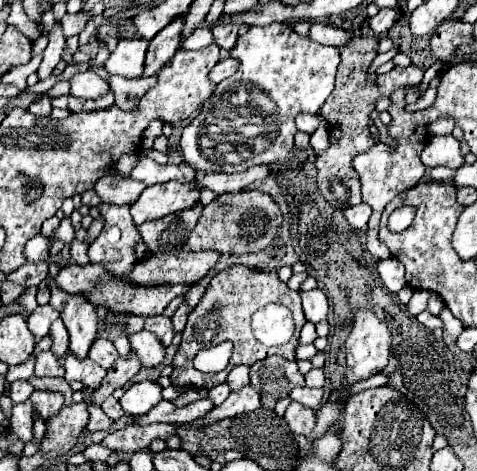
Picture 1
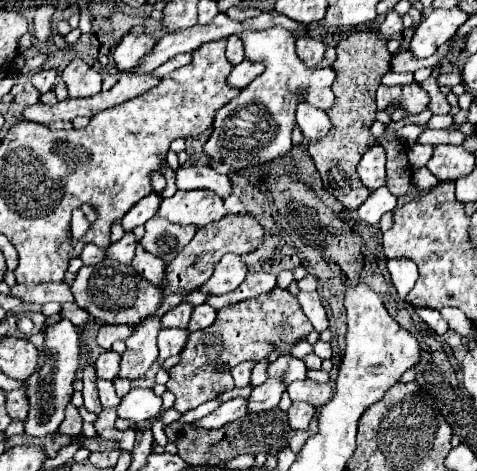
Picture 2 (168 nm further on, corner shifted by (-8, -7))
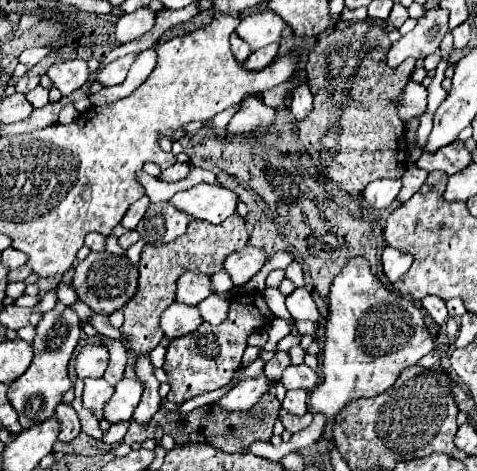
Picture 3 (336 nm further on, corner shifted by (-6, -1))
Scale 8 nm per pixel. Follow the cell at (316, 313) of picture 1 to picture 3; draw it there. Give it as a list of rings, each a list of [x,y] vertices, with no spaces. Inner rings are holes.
[[[296,288],[290,296],[286,296],[286,307],[292,318],[299,320],[312,320],[318,322],[318,308],[306,288]]]

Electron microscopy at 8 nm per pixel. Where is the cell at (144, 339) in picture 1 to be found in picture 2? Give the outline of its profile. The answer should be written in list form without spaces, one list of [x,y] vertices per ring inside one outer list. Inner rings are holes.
[[[160,330],[158,334],[158,350],[160,350],[160,356],[158,360],[164,362],[166,358],[174,356],[174,354],[180,354],[182,348],[184,348],[184,342],[186,342],[186,336],[188,332],[178,332],[178,330]]]

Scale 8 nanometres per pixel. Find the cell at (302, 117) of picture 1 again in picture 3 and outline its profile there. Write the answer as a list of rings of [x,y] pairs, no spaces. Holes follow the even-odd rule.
[[[298,84],[292,90],[290,110],[296,116],[296,120],[304,120],[310,114],[310,110],[312,110],[312,94],[310,94],[310,90],[308,90],[306,84]]]

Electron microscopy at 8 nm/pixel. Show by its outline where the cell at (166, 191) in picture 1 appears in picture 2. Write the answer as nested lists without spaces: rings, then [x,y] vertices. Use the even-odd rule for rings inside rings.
[[[178,190],[170,198],[162,198],[156,216],[172,220],[180,226],[204,226],[228,214],[220,196],[212,190]]]

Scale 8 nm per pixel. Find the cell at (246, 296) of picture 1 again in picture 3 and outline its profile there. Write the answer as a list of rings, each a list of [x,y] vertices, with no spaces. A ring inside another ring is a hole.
[[[246,294],[246,296],[240,296],[236,300],[232,300],[230,304],[230,314],[226,318],[226,322],[222,322],[220,326],[200,326],[196,332],[192,334],[186,334],[182,338],[174,338],[168,348],[166,348],[166,362],[164,362],[164,370],[166,374],[170,376],[170,394],[168,394],[168,400],[170,402],[176,402],[176,404],[182,404],[198,394],[204,394],[204,392],[212,392],[212,390],[218,390],[222,388],[224,384],[230,382],[230,376],[232,372],[240,366],[240,360],[242,360],[242,352],[246,348],[246,338],[258,330],[260,326],[266,326],[274,316],[270,314],[264,298],[260,294]]]

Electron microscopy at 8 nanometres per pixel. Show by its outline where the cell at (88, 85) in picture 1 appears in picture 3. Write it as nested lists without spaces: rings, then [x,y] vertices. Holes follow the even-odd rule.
[[[80,58],[68,60],[68,62],[58,62],[48,68],[46,76],[52,80],[54,88],[58,88],[62,92],[62,96],[68,96],[86,84],[88,66],[86,66],[86,60],[80,60]]]

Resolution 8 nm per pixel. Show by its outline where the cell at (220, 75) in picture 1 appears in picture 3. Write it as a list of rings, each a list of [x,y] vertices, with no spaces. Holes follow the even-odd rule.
[[[274,42],[274,44],[268,44],[268,46],[252,52],[252,54],[248,56],[248,60],[244,62],[244,66],[246,66],[248,70],[262,70],[262,68],[266,68],[266,66],[276,58],[278,48],[280,48],[280,44]]]

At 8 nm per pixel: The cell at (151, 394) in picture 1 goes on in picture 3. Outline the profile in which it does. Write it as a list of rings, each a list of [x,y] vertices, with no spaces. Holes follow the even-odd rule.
[[[122,378],[116,384],[116,392],[112,394],[112,398],[104,406],[104,418],[110,424],[130,420],[138,402],[140,402],[140,396],[142,396],[142,384],[138,380]]]

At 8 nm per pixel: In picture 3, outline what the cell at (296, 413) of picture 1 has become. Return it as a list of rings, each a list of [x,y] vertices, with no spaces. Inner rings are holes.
[[[288,390],[282,408],[290,414],[304,416],[308,412],[308,392],[306,390]]]

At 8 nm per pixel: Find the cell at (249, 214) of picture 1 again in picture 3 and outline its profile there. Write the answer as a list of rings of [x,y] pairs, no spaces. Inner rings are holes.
[[[238,214],[230,216],[222,224],[214,226],[210,222],[202,220],[190,220],[186,232],[176,238],[174,242],[168,242],[166,246],[152,246],[146,244],[142,248],[142,256],[138,262],[138,290],[136,294],[122,306],[124,312],[124,324],[122,332],[128,336],[128,342],[124,342],[126,350],[136,356],[144,352],[152,352],[164,338],[164,332],[160,328],[160,314],[176,300],[176,280],[186,270],[198,270],[204,274],[216,274],[222,270],[226,256],[232,252],[240,252],[248,244],[248,230],[244,218]]]

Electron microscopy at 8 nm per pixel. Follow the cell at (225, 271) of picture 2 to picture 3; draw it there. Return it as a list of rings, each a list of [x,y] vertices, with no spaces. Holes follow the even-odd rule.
[[[246,246],[240,252],[234,252],[226,258],[224,262],[224,270],[232,276],[234,286],[242,286],[246,284],[264,264],[268,262],[268,254],[260,248],[254,246]]]

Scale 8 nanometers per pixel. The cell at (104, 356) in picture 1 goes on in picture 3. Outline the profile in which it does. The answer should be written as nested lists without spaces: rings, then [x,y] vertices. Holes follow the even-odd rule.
[[[86,344],[76,356],[76,376],[84,378],[102,378],[108,366],[108,350],[102,344]]]

